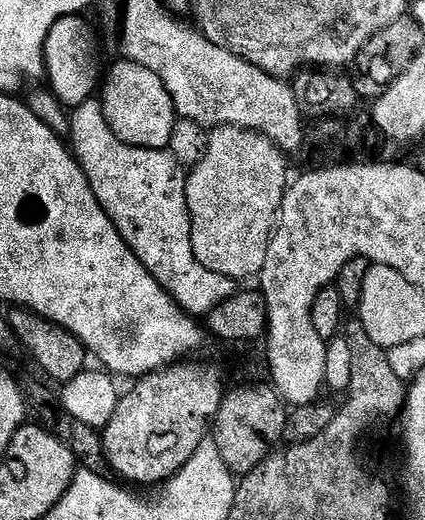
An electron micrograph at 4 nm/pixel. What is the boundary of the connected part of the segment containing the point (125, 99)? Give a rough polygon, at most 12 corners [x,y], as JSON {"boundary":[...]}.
{"boundary":[[120,62],[105,116],[132,147],[168,148],[179,118],[151,69]]}

